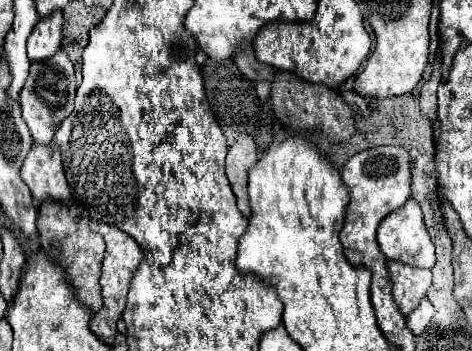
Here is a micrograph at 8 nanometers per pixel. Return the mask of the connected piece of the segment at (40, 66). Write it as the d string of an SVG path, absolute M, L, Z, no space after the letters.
M59 50L51 60L33 62L29 70L29 78L21 90L19 104L23 108L23 120L31 128L33 140L37 144L49 144L55 134L55 126L65 120L73 112L75 100L75 70L71 60L63 50Z

